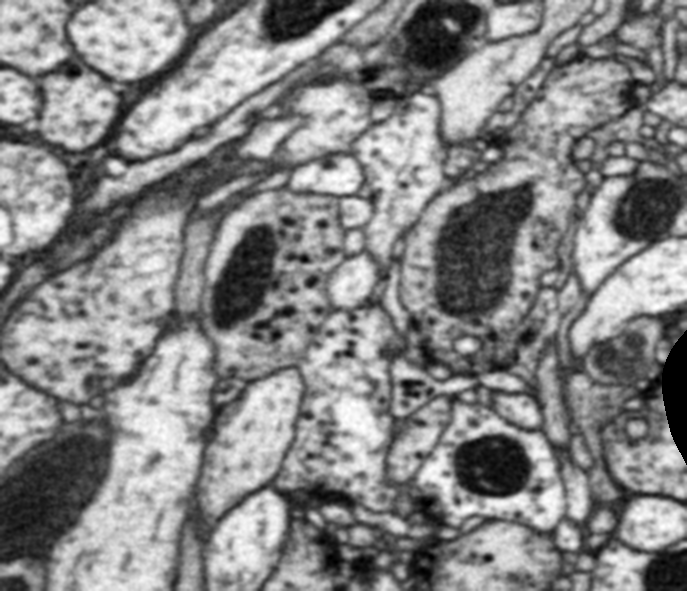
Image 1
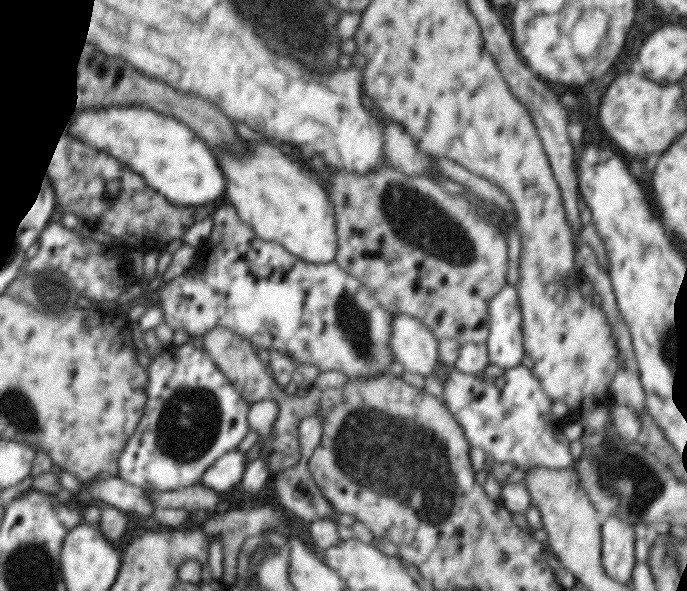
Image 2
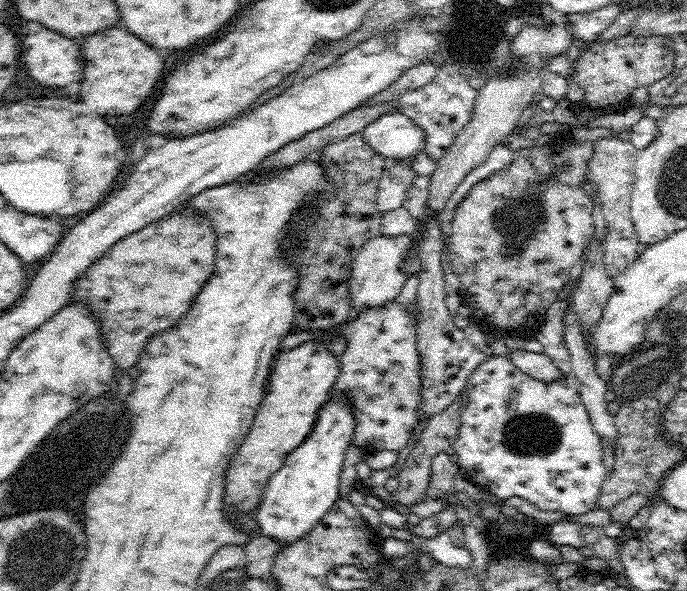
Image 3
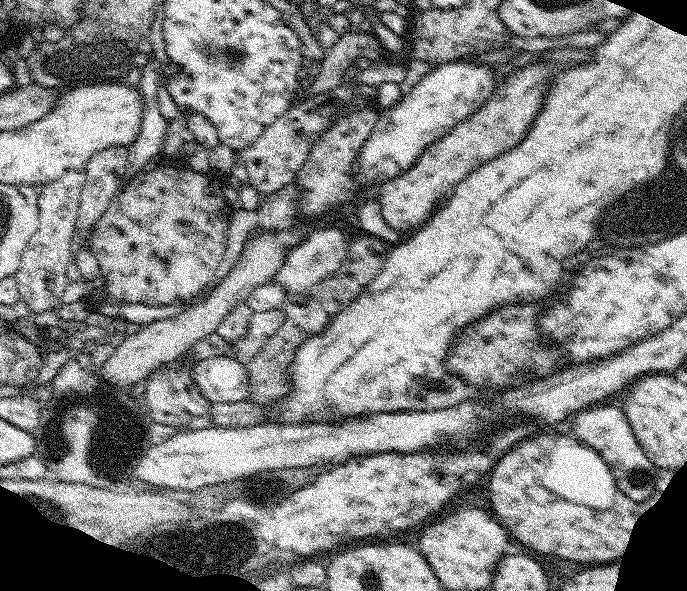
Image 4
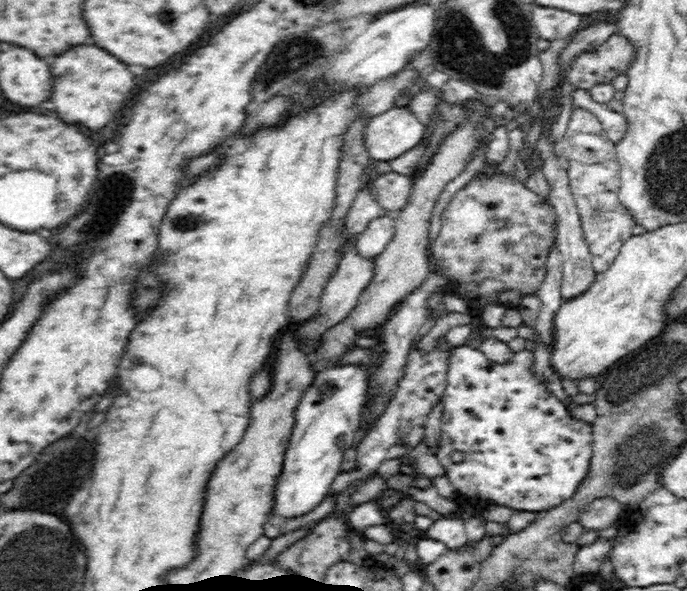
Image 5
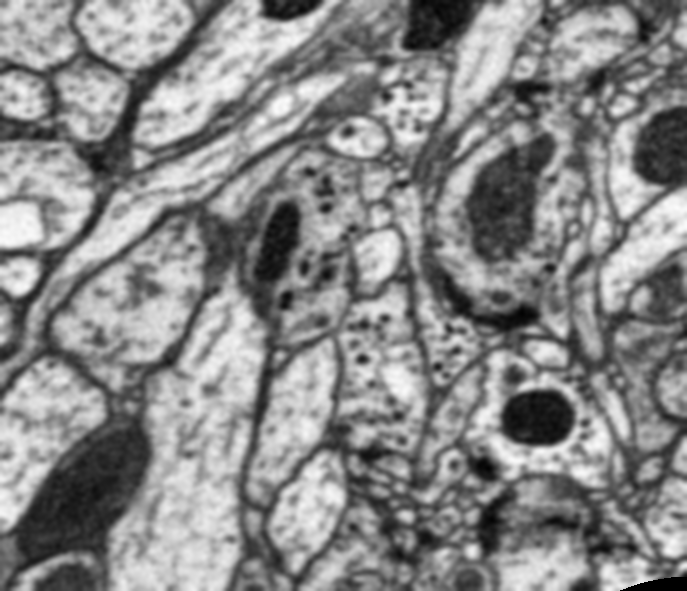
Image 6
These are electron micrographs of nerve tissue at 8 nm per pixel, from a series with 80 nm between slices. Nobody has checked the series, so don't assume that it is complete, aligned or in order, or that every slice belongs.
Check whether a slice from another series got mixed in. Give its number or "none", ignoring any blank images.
none

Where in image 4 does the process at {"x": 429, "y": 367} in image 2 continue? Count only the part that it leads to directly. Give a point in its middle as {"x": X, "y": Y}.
{"x": 322, "y": 252}

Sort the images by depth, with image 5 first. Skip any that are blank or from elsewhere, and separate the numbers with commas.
5, 4, 3, 6, 1, 2

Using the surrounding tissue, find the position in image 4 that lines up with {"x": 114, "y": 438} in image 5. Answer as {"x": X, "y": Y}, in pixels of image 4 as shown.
{"x": 595, "y": 219}

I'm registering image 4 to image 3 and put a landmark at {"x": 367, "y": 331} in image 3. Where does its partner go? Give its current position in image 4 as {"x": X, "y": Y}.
{"x": 330, "y": 212}

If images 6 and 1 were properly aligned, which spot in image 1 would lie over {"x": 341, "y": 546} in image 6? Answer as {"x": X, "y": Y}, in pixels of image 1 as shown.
{"x": 282, "y": 577}

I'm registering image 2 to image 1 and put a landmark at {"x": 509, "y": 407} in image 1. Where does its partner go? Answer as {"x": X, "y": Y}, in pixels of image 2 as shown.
{"x": 242, "y": 452}

